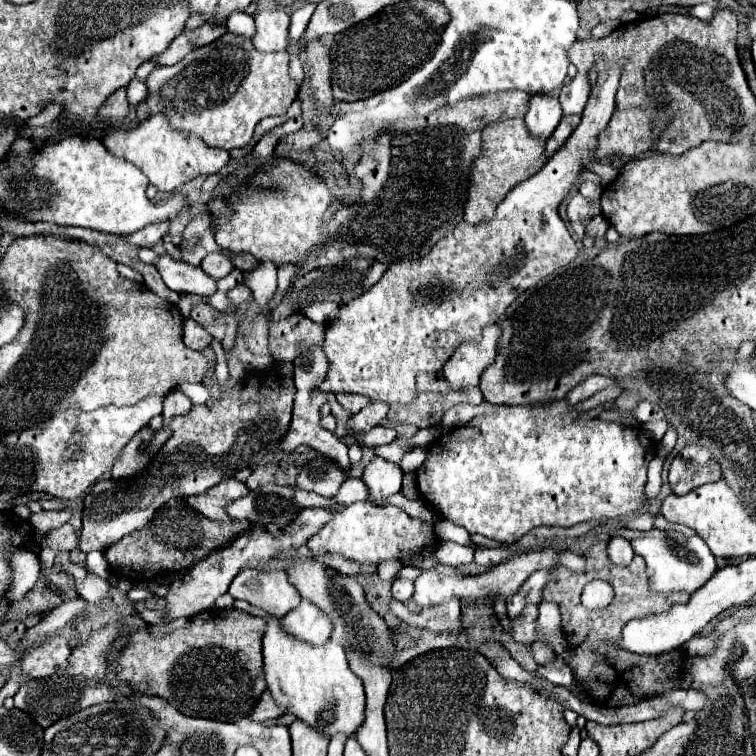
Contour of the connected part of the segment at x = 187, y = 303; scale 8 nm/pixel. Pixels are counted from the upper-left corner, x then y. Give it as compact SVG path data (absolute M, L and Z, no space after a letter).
M186 295L181 298L177 308L180 310L180 313L184 318L190 317L190 312L193 306L198 303L199 299L200 296L198 295Z

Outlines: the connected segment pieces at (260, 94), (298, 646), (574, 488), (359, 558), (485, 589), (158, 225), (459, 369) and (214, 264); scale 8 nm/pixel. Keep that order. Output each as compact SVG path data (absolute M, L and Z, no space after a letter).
M226 32L216 42L196 48L174 66L162 66L148 76L148 98L146 106L150 114L162 112L168 116L170 126L186 132L194 132L212 148L246 148L254 136L256 124L266 116L282 116L296 100L298 82L290 78L290 56L286 50L282 52L258 52L250 38L236 36Z
M270 614L266 622L268 626L262 638L264 674L274 700L286 712L326 736L338 732L352 736L364 720L364 686L348 668L344 648L332 640L324 646L308 646L308 642L284 634L284 626L280 626L282 618L276 618L276 614Z
M552 400L550 404L544 404L544 406L498 406L494 410L488 410L484 414L474 416L468 424L454 428L452 434L442 434L436 442L432 442L428 446L428 454L426 454L424 464L420 466L420 470L416 470L416 486L418 486L418 492L422 494L424 502L430 508L434 508L434 512L440 518L450 520L450 522L466 528L470 534L482 534L486 538L512 544L538 526L570 528L574 524L588 522L588 520L598 520L598 518L612 518L614 520L620 516L636 514L646 504L646 496L644 496L646 470L648 470L648 464L654 456L656 456L656 442L650 440L642 430L636 428L636 432L634 432L628 426L622 426L616 422L606 422L600 418L580 420L580 412L576 412L574 406L570 406L566 400Z
M354 502L338 510L324 528L320 528L312 538L308 538L308 548L316 556L326 552L336 552L360 564L378 564L388 558L396 558L396 560L420 558L432 552L430 540L432 540L432 530L428 530L422 522L410 518L404 510L396 506L378 508L368 502Z
M542 550L542 552L528 552L528 554L520 554L514 556L508 562L498 564L496 568L492 568L490 572L482 574L482 576L442 576L434 570L424 570L416 580L414 580L414 602L422 608L438 604L446 598L460 598L462 602L474 602L478 598L490 598L492 594L498 594L500 598L510 598L512 594L516 594L516 590L522 586L522 582L536 570L540 568L554 568L556 566L556 550Z
M164 220L164 222L154 222L154 224L150 224L150 226L142 228L142 230L136 232L136 234L124 236L124 240L126 240L128 244L132 244L132 246L138 246L138 248L142 248L142 246L148 246L148 248L150 248L150 246L154 246L156 242L160 242L168 232L170 232L170 222Z
M492 324L482 330L480 342L464 342L456 348L452 358L444 364L444 378L452 388L478 386L478 378L486 366L496 358L496 342L500 338L500 326Z
M210 254L208 258L202 260L202 266L200 266L208 276L212 276L214 280L220 280L224 276L230 274L232 270L232 260L230 258L220 258L220 254Z

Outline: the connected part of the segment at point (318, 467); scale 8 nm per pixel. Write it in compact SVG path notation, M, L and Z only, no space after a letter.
M316 458L310 460L298 474L296 486L308 492L316 492L324 498L332 498L342 482L346 480L346 472L340 470L336 464L332 464L326 458Z

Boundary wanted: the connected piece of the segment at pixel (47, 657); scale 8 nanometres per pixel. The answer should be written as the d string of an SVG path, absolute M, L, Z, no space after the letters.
M54 636L40 646L30 646L22 658L22 674L28 678L50 676L52 666L64 668L66 658L70 654L70 646L64 636Z

